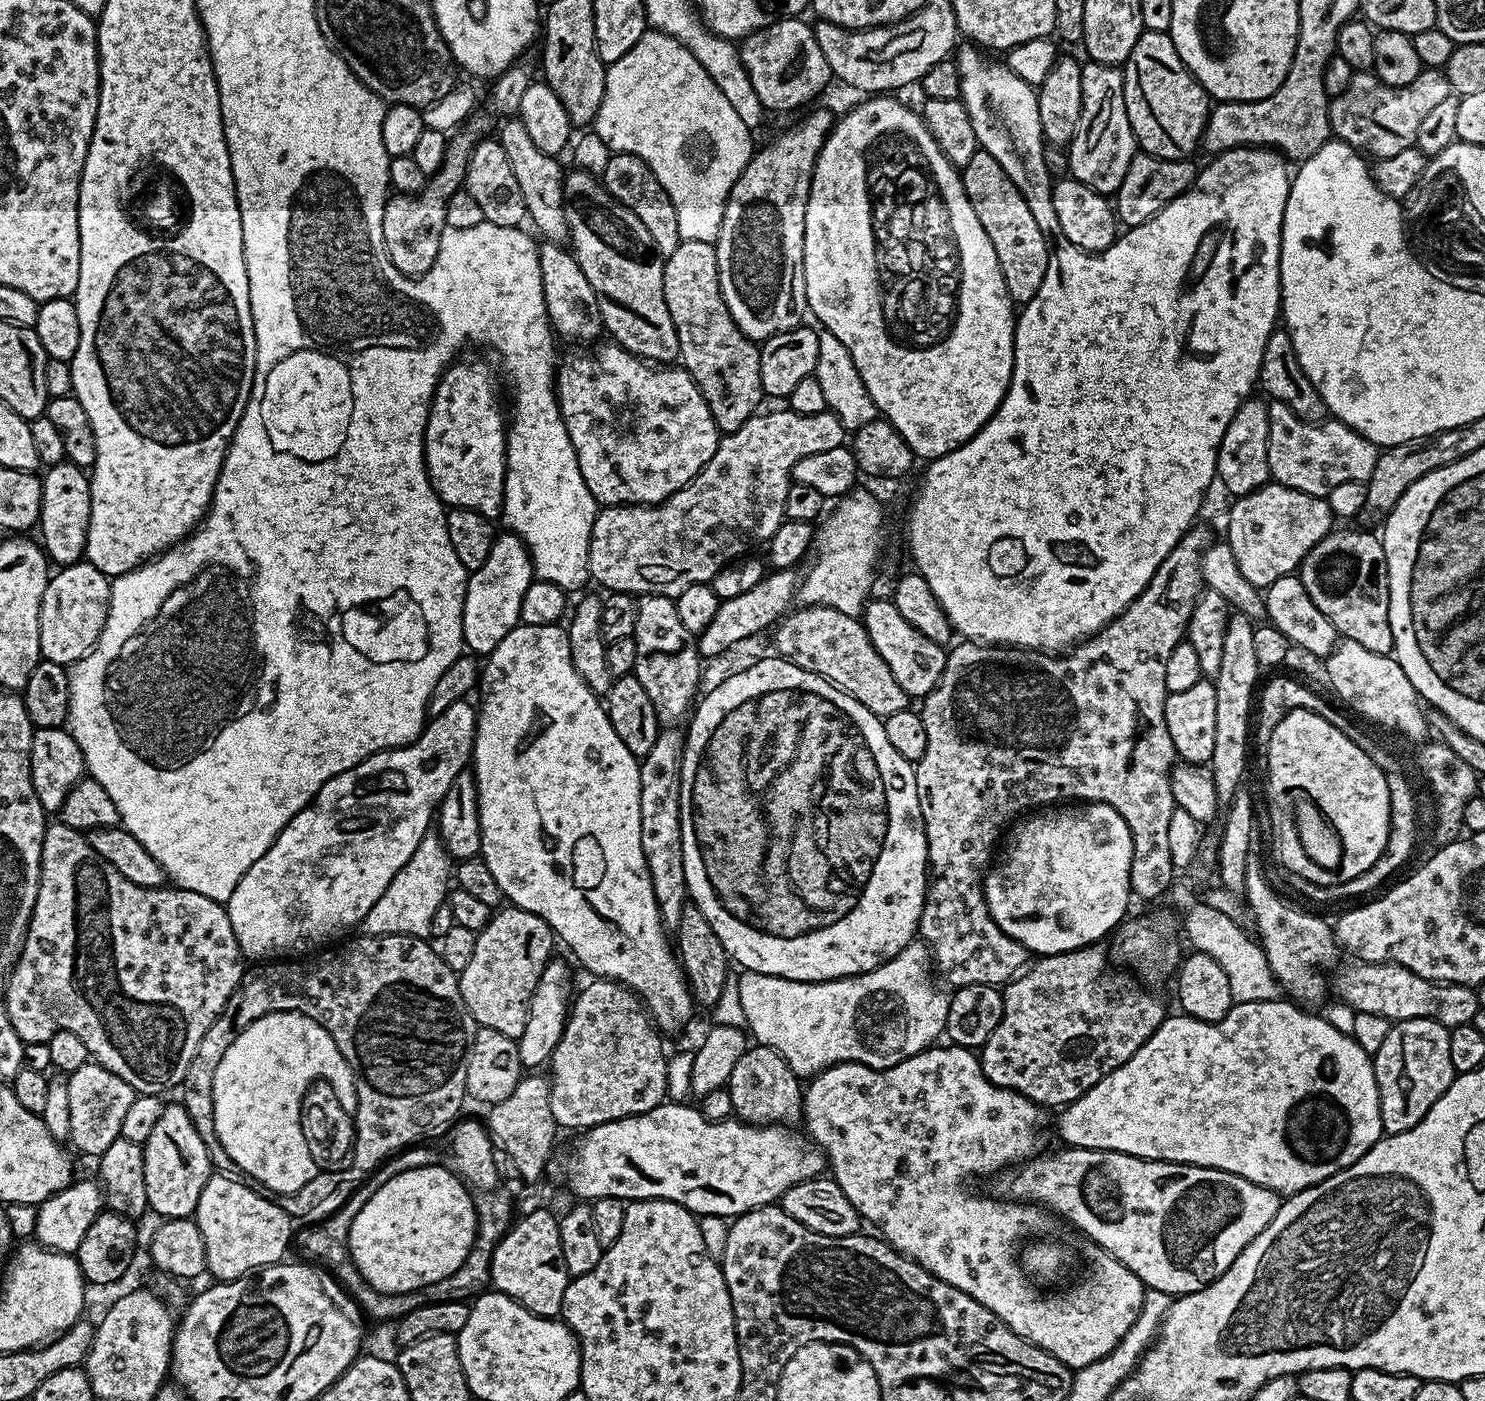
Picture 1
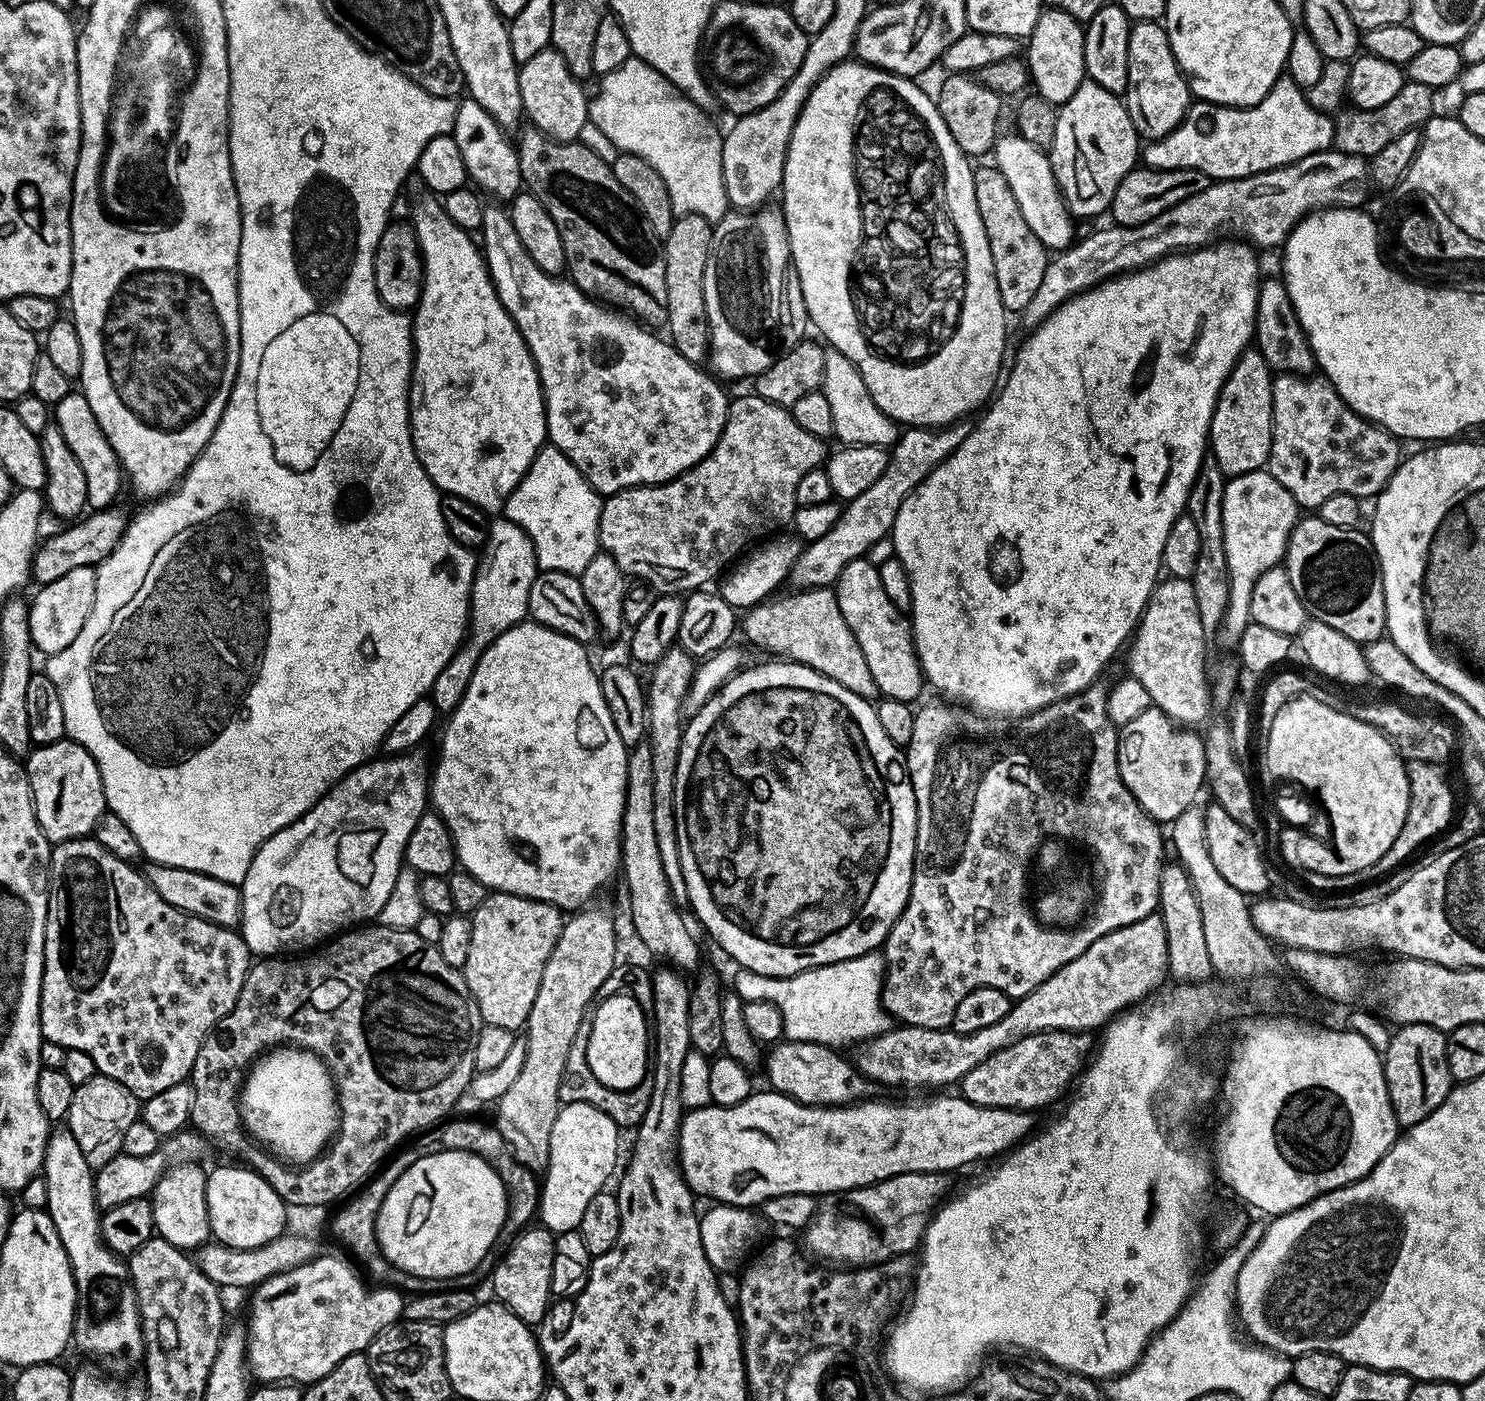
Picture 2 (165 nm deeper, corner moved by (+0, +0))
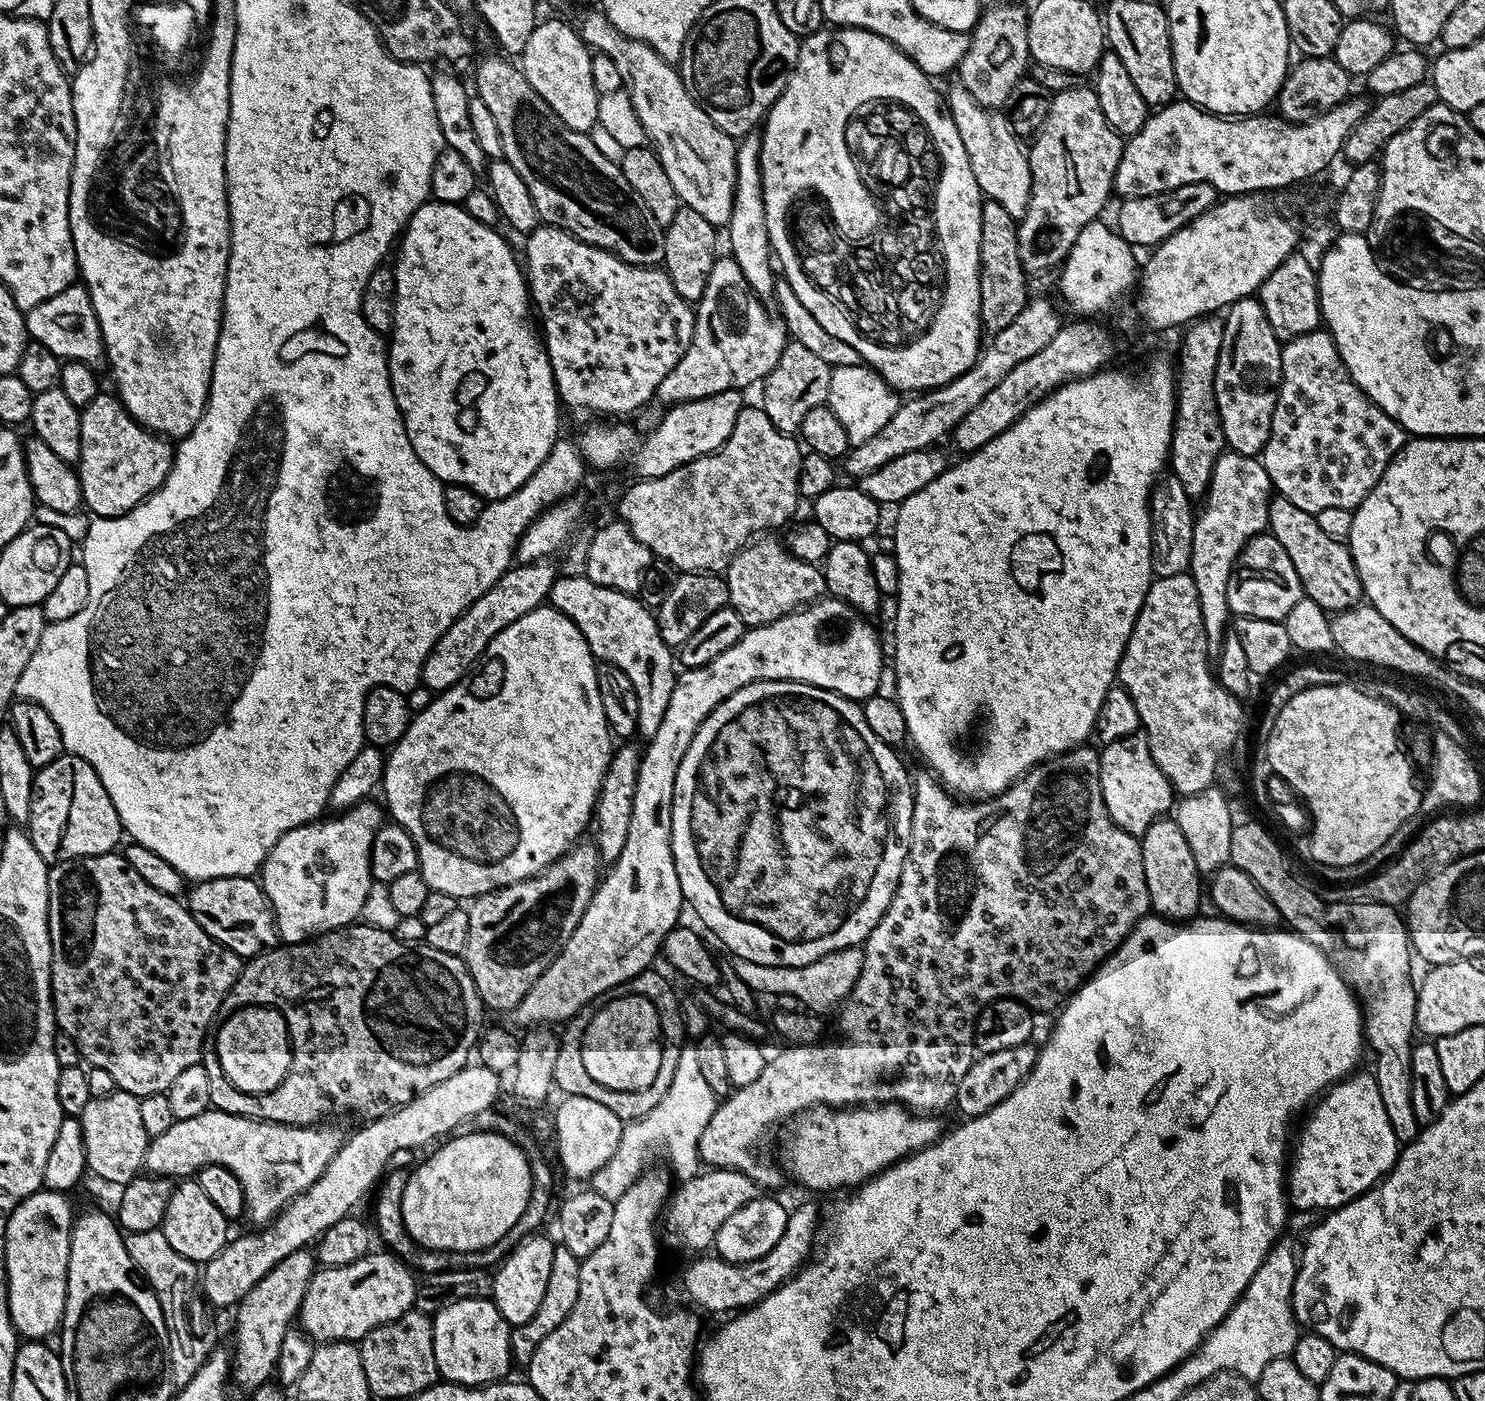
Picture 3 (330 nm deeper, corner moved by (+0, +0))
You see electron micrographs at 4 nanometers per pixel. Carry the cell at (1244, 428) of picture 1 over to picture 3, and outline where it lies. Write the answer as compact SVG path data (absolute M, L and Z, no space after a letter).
M1259 299L1234 302L1223 313L1222 319L1222 350L1214 374L1214 394L1222 418L1224 443L1238 454L1259 457L1270 438L1276 409L1282 374L1282 341L1274 334L1274 326L1270 326L1270 318L1266 318L1266 310L1262 310Z

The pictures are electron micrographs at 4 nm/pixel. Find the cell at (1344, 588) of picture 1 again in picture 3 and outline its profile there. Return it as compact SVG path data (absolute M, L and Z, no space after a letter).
M1276 494L1268 505L1268 528L1271 535L1282 542L1286 554L1290 554L1290 562L1294 562L1294 570L1298 570L1307 599L1318 602L1318 606L1332 614L1353 607L1361 599L1360 575L1352 561L1352 551L1345 541L1326 538L1313 513L1298 510L1294 502Z

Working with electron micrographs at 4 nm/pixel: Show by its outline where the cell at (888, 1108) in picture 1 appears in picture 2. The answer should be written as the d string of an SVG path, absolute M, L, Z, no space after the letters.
M785 1039L767 1049L762 1069L772 1083L769 1085L773 1092L780 1092L800 1104L843 1106L865 1099L869 1095L870 1081L849 1057L847 1060L840 1055L844 1054L827 1044Z

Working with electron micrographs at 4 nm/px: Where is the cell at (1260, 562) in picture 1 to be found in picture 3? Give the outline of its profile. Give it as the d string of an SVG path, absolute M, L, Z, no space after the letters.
M1226 450L1218 458L1211 484L1202 500L1204 509L1201 512L1199 509L1196 516L1190 569L1194 586L1198 586L1202 626L1206 630L1209 649L1219 649L1224 643L1230 621L1228 585L1234 579L1240 551L1268 528L1268 505L1272 503L1273 495L1272 480L1257 457Z

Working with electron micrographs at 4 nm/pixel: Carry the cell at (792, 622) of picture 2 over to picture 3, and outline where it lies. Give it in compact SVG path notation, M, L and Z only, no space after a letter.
M760 538L749 543L728 564L728 604L748 628L774 622L780 616L819 601L825 595L823 571L815 563L793 556L781 541Z

